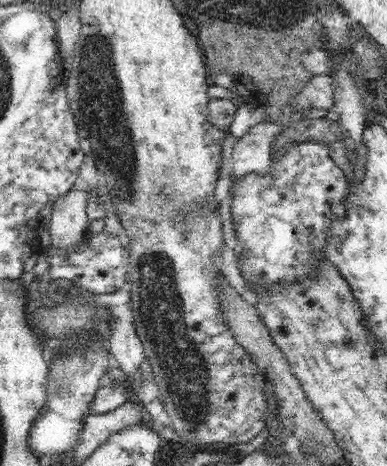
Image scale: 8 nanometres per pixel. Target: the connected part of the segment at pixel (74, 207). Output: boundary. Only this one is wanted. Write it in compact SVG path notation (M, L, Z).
M72 187L53 203L51 226L48 230L51 246L55 249L71 249L84 240L90 223L86 213L87 199L86 190Z

